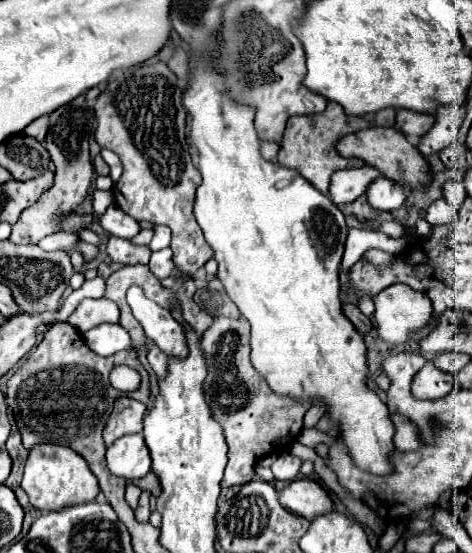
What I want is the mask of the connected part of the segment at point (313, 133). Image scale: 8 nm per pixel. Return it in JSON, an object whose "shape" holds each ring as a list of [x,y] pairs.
{"shape":[[[329,102],[325,112],[321,114],[313,114],[313,116],[291,116],[283,134],[283,142],[281,142],[281,150],[277,156],[277,162],[285,168],[293,168],[297,170],[309,184],[313,184],[319,192],[327,194],[329,192],[329,180],[331,174],[341,170],[341,168],[361,168],[363,160],[355,160],[355,158],[343,158],[335,144],[351,134],[351,132],[359,132],[363,128],[371,128],[371,126],[379,126],[379,120],[387,120],[387,126],[395,126],[395,108],[385,108],[373,114],[363,114],[363,116],[347,116],[343,112],[343,108],[337,102]]]}

